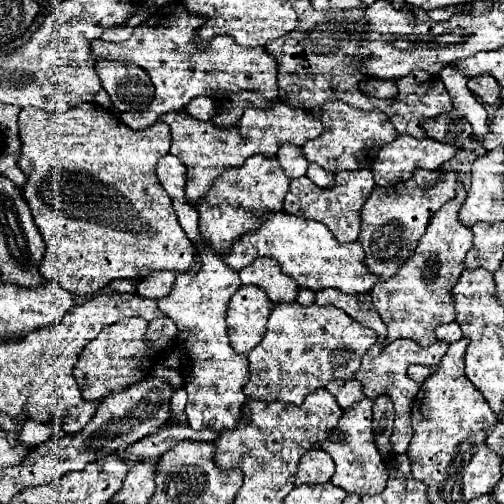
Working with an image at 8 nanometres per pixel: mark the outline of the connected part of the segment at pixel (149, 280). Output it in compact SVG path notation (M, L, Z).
M158 270L158 272L150 272L146 278L142 278L138 282L138 296L142 298L164 298L170 294L174 280L178 278L180 272L174 270Z

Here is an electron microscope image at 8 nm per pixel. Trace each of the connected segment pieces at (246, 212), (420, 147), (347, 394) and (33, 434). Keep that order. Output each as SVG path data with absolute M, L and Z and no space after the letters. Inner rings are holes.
M252 156L238 168L226 168L216 178L208 194L194 204L200 214L200 244L210 246L218 256L228 254L240 236L260 228L260 220L264 220L268 212L282 210L288 186L290 178L284 174L276 158Z
M398 134L396 140L392 140L390 144L386 144L384 148L380 149L376 160L372 162L371 171L376 185L381 187L394 186L398 182L408 180L414 174L414 170L418 170L418 168L434 170L434 168L446 164L456 152L458 152L458 146L452 146L452 144L442 144L432 138L420 140L410 134Z
M332 380L332 382L326 386L326 390L336 396L338 404L340 404L344 410L350 408L354 402L360 402L360 400L366 398L358 380Z
M32 420L32 424L24 424L24 428L20 430L18 436L20 436L22 444L36 446L36 444L42 444L44 440L48 440L50 434L52 434L52 432L50 432L50 428L48 428L46 424Z

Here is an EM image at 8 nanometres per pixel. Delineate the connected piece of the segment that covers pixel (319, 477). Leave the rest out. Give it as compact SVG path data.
M324 450L308 452L308 456L300 460L300 468L296 472L296 486L328 482L332 474L334 474L334 460Z

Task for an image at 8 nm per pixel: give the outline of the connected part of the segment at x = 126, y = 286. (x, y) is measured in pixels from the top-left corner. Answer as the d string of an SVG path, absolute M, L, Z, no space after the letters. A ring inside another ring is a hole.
M124 278L122 280L112 280L108 286L110 286L112 292L120 292L120 294L122 292L130 292L130 294L136 292L136 280L124 280Z

